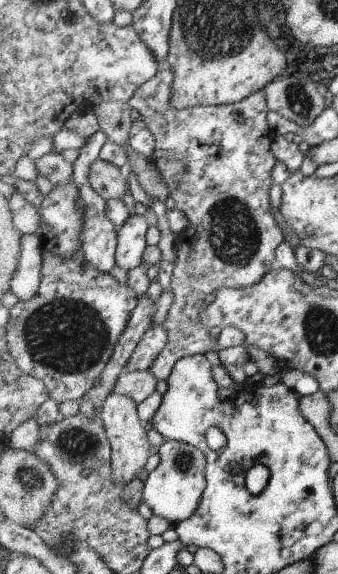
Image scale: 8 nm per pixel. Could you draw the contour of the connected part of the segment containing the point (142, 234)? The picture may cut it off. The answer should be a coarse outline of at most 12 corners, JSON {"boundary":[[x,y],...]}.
{"boundary":[[134,214],[119,230],[117,263],[147,263],[150,223]]}

